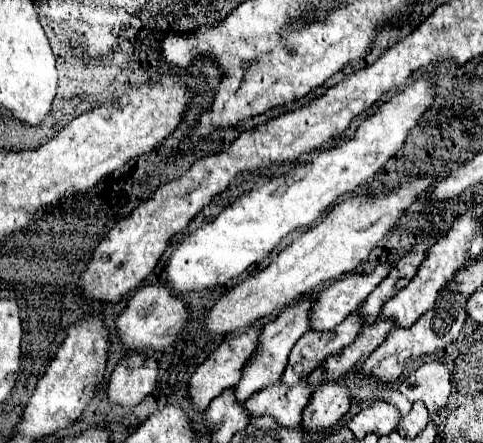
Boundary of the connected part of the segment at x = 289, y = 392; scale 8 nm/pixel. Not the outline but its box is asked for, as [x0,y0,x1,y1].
[245,380,313,426]

